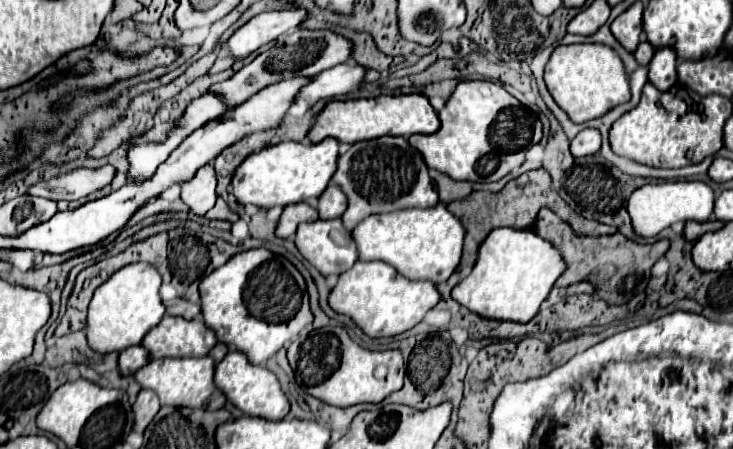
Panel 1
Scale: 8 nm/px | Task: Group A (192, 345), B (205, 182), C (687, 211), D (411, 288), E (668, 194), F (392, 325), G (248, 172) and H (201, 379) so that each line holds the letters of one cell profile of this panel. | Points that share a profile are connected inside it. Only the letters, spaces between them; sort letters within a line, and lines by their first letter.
A
B
C E
D F
G
H

